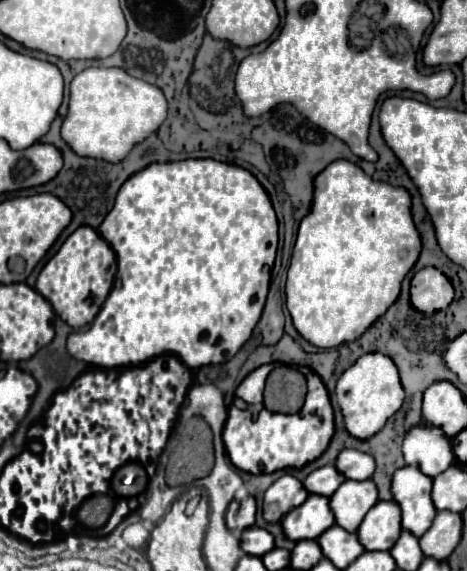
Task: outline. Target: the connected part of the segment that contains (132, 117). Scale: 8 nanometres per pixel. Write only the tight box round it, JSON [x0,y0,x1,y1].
[61,67,167,163]

